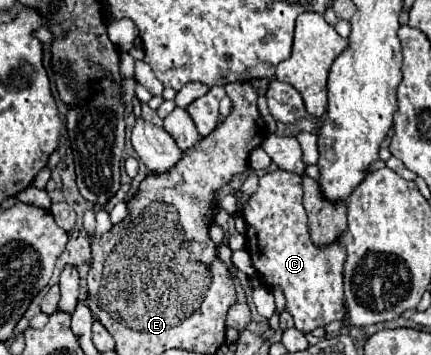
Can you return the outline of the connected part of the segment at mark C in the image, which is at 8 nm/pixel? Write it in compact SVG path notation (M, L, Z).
M284 169L264 173L260 177L258 189L244 203L242 209L246 221L246 237L250 241L250 231L258 241L258 253L250 251L252 265L262 277L262 283L270 289L280 287L286 297L286 311L294 317L296 329L310 333L316 327L326 327L328 323L344 317L344 261L346 249L338 243L330 247L314 247L310 243L308 219L302 207L302 177Z

